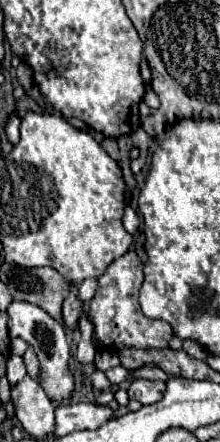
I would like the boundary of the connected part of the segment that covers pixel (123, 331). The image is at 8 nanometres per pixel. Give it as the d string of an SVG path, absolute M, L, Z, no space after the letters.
M127 251L123 257L115 259L103 277L99 277L97 291L91 301L83 303L77 297L77 287L69 287L69 295L63 301L63 323L69 331L75 331L79 327L81 317L89 317L93 323L93 343L97 349L109 349L109 351L121 351L125 347L135 347L135 349L163 349L169 345L173 331L165 321L153 321L147 319L141 313L139 307L139 289L143 283L143 263L137 257L135 251Z

